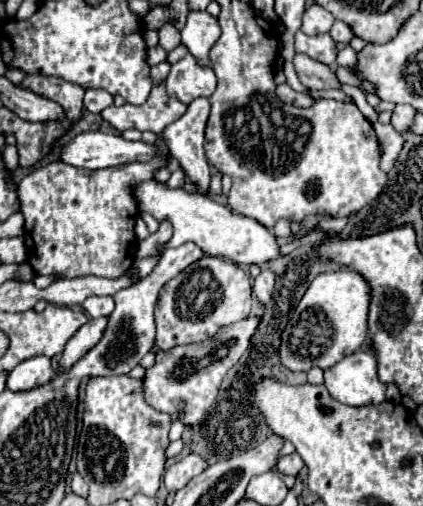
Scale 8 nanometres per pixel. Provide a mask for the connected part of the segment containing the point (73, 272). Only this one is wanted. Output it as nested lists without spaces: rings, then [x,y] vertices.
[[[166,157],[148,161],[148,163],[126,163],[112,169],[80,169],[66,163],[50,163],[26,175],[18,185],[18,199],[20,209],[26,219],[24,227],[24,243],[28,253],[28,263],[32,265],[36,275],[50,275],[58,273],[62,277],[120,277],[128,265],[134,263],[136,253],[136,233],[134,223],[138,217],[134,189],[136,185],[150,181],[154,171],[168,163]]]

